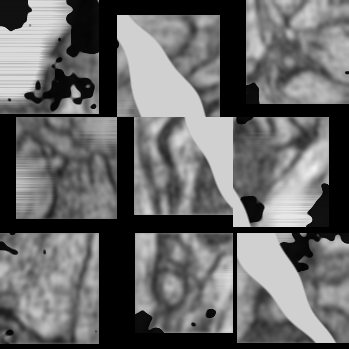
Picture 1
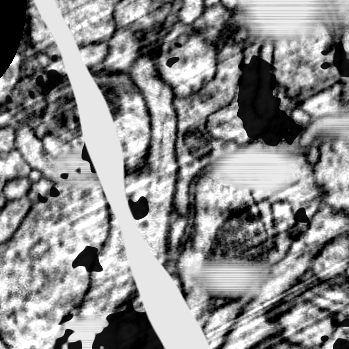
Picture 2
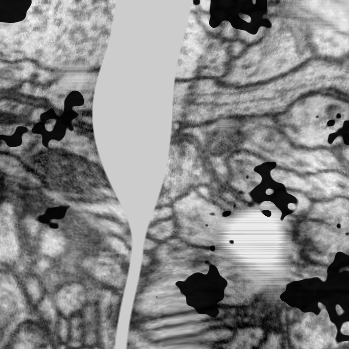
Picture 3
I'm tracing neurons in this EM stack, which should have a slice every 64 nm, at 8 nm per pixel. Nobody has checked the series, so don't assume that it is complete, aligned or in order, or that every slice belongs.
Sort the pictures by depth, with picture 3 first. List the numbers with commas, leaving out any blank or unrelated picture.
3, 2, 1

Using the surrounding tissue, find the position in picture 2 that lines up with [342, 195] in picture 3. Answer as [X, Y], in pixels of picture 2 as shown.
[266, 52]

